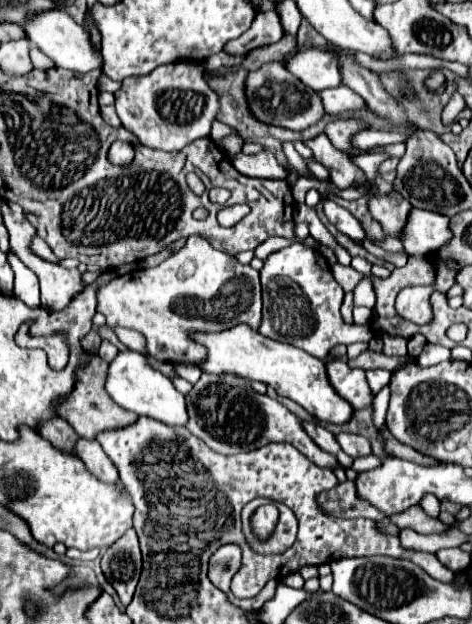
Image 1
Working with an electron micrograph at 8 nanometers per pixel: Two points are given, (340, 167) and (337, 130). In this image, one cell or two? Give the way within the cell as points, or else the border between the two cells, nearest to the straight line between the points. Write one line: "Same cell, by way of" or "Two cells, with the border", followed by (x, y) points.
Two cells, with the border (324, 133), (326, 137), (329, 137), (335, 148), (338, 148), (349, 157)

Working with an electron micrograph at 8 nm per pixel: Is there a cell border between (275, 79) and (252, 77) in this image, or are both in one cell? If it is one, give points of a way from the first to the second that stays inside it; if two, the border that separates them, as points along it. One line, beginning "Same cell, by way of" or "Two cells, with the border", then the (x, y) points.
Same cell, by way of (263, 72)

